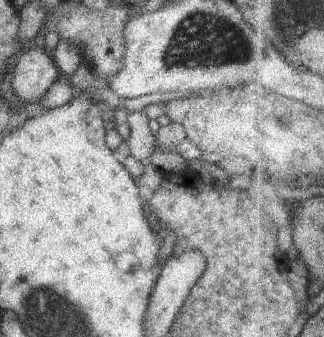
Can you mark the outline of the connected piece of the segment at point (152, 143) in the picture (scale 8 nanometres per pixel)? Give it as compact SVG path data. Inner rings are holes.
M130 112L126 121L130 128L130 136L126 141L131 152L131 157L138 162L148 163L150 155L157 149L157 138L152 132L151 122L145 113Z

